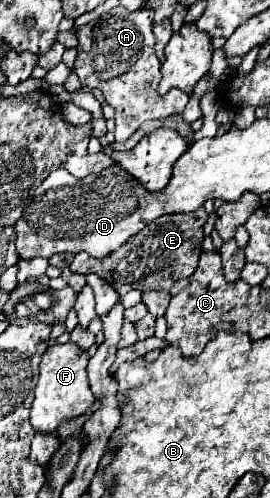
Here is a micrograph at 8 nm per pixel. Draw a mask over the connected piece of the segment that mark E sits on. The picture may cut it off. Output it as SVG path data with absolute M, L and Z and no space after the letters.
M204 209L192 211L190 215L164 215L158 223L150 223L138 235L128 239L116 253L100 259L90 257L88 253L74 255L70 271L90 275L96 273L108 283L118 283L118 293L124 295L130 289L154 287L156 291L168 291L178 279L190 277L198 265L198 255L204 241L204 225L208 213Z

